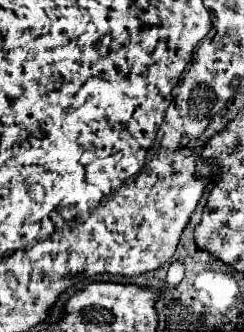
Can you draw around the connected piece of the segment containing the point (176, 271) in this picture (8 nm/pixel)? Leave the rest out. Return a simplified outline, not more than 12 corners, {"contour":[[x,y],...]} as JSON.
{"contour":[[173,262],[167,272],[167,292],[173,290],[185,274],[181,262]]}

